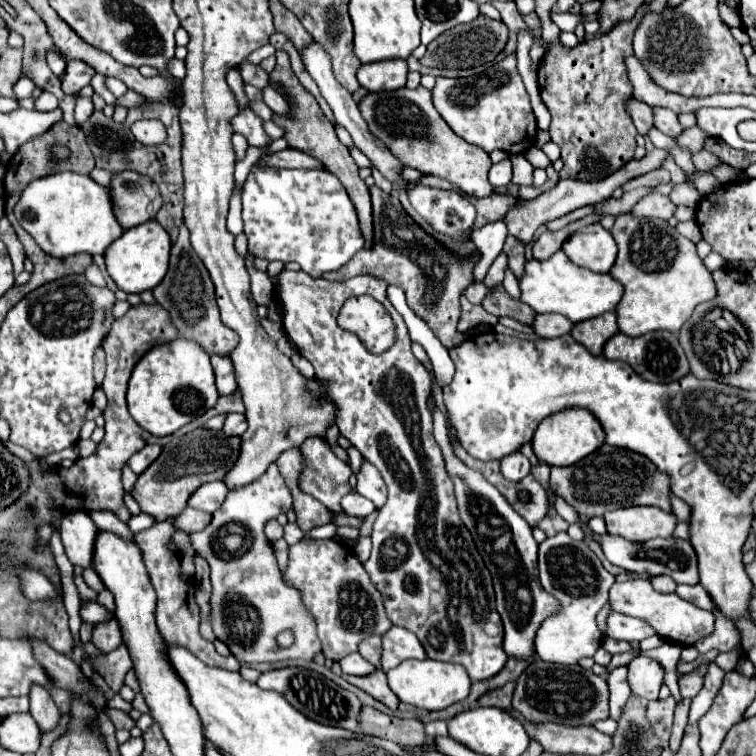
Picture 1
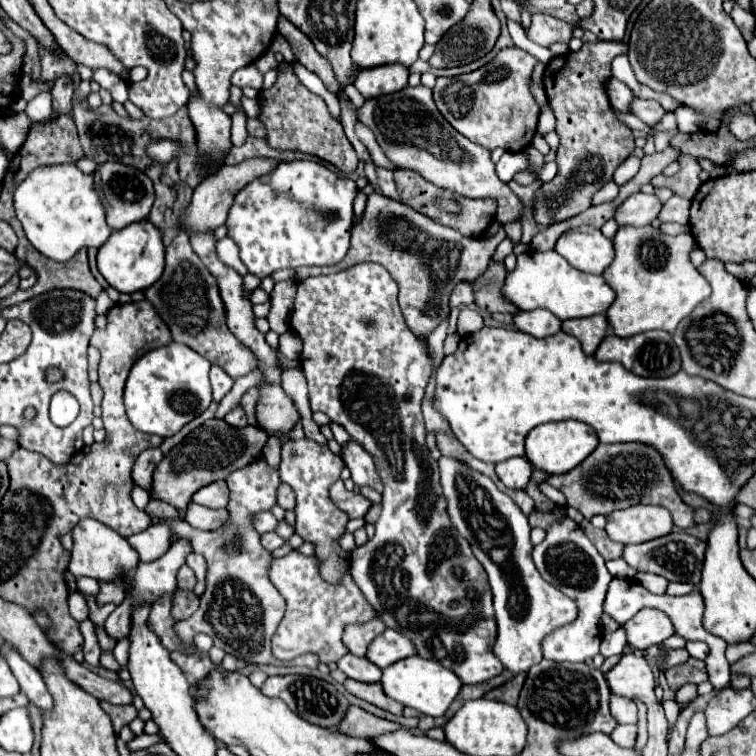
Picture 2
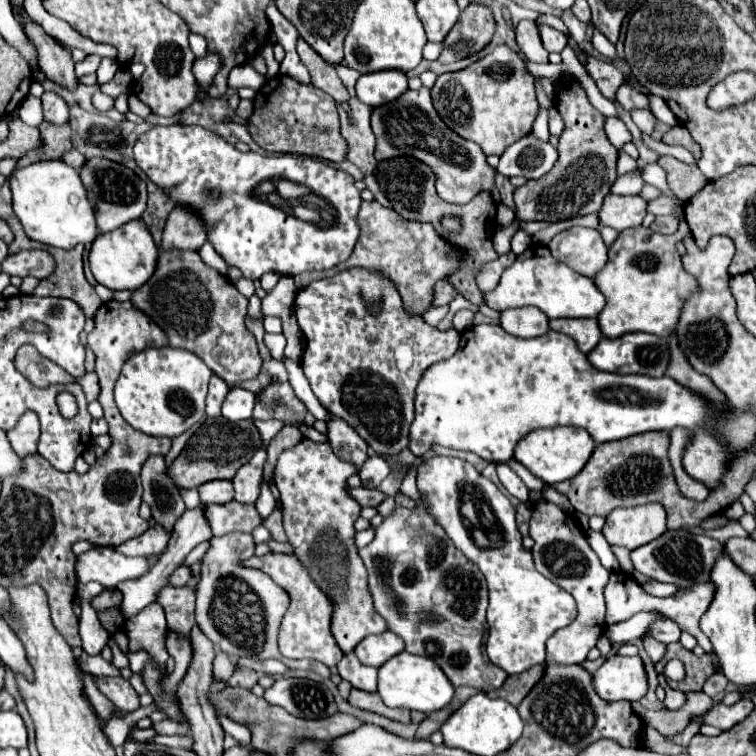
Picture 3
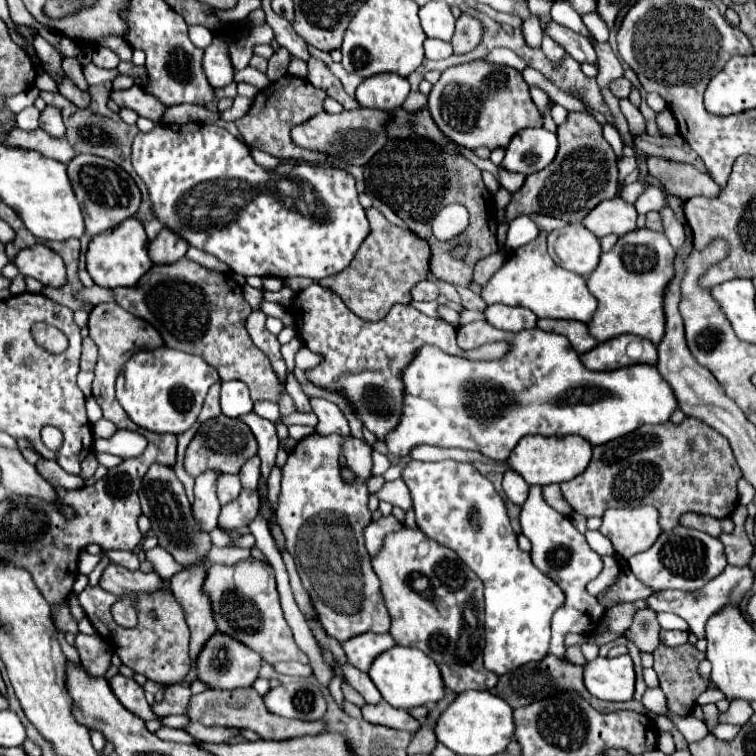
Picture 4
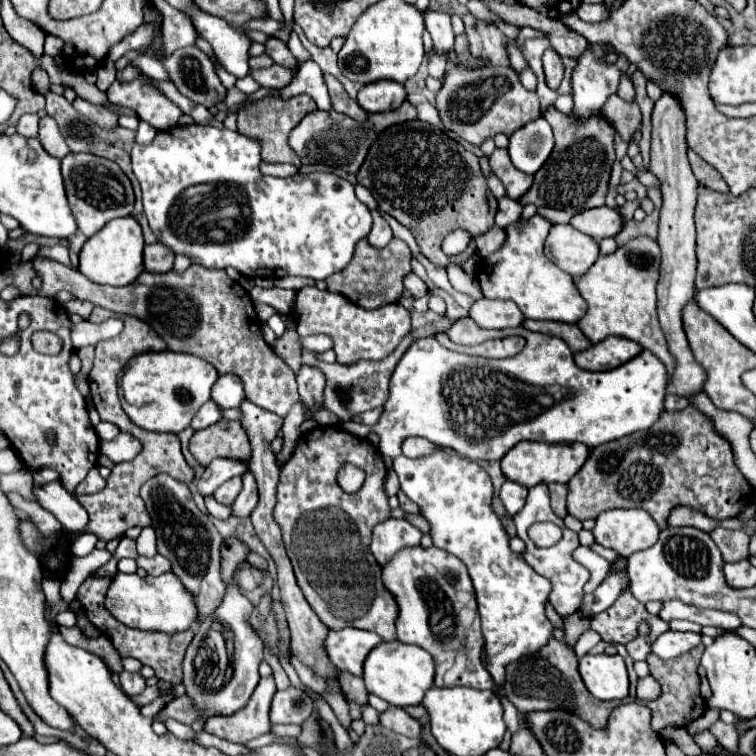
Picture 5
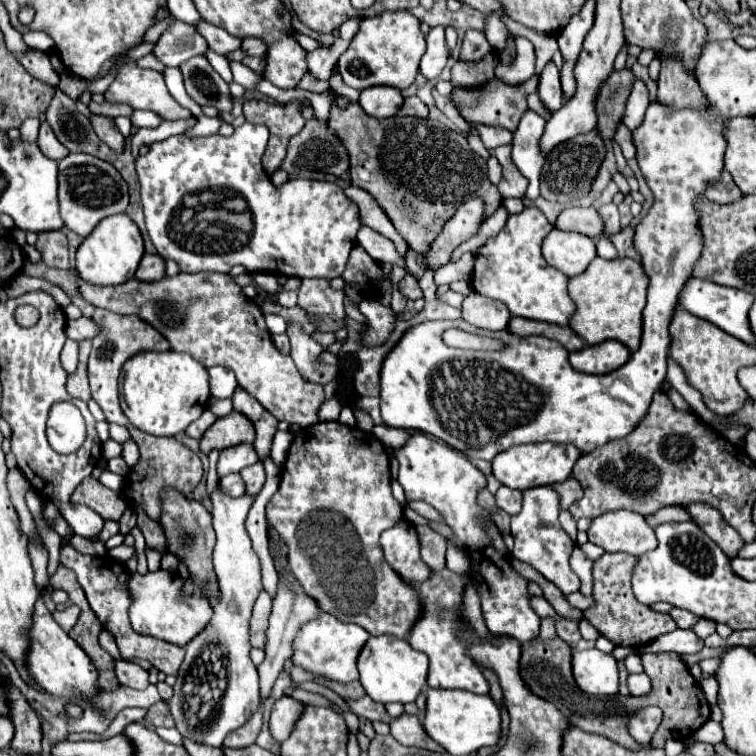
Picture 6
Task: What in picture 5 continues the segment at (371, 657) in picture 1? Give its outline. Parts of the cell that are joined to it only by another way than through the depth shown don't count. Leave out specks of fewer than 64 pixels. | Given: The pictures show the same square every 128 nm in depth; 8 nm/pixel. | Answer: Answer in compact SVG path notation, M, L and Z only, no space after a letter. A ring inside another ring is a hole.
M316 426L304 432L298 438L298 444L290 456L290 460L280 470L280 482L276 492L276 508L274 520L282 530L284 544L288 556L294 566L294 574L298 580L300 590L304 592L312 610L320 616L320 620L328 628L346 628L354 626L360 630L372 630L382 640L392 642L396 640L396 618L398 618L398 604L392 592L386 590L382 584L382 568L376 558L370 554L372 530L382 520L390 518L390 504L388 494L384 488L386 480L386 464L378 452L378 448L368 438L358 438L338 426ZM344 464L354 464L366 472L366 480L362 488L354 494L348 494L340 488L336 476ZM324 508L338 508L344 514L312 514Z

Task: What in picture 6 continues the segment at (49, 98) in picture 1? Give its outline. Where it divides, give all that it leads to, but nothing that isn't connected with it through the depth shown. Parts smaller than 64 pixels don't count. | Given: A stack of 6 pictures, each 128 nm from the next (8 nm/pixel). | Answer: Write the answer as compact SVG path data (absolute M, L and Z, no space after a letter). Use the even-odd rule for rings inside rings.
M28 118L22 126L20 126L20 134L22 134L22 140L24 142L36 142L38 138L38 128L40 128L40 122L38 118Z

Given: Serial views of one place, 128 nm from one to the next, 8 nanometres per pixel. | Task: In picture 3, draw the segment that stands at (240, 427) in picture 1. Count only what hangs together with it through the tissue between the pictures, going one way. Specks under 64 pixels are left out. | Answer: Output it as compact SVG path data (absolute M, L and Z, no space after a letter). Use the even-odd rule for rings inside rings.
M230 388L230 392L224 398L224 404L222 404L222 416L232 422L252 418L254 404L256 404L256 396L250 390Z

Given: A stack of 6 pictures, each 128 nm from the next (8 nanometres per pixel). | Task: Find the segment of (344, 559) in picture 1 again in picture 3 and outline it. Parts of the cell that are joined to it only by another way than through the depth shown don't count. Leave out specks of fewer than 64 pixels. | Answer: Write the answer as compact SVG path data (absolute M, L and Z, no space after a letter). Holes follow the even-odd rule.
M266 554L266 556L252 556L242 564L266 572L290 596L290 608L284 614L278 636L280 652L288 658L312 658L312 660L320 660L328 668L336 666L344 654L334 642L334 636L330 632L330 616L332 616L330 600L324 598L324 592L312 582L312 578L302 568L298 558L290 554Z

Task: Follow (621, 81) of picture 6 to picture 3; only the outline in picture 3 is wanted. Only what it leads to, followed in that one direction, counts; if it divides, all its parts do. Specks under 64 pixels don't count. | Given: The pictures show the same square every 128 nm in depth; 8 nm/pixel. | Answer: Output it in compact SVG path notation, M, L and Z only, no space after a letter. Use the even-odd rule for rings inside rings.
M674 126L670 132L666 132L666 134L662 136L662 142L664 142L664 144L684 146L684 148L688 148L688 150L692 152L694 160L698 160L698 158L700 158L700 148L696 148L696 142L692 140L690 132L688 132L684 126Z

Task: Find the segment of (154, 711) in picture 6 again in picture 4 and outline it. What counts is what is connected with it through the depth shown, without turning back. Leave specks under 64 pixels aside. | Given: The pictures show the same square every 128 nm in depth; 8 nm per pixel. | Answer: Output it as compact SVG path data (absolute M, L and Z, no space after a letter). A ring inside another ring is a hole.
M244 688L240 692L202 692L190 698L190 704L186 708L186 716L190 720L198 720L206 726L236 726L236 728L248 728L258 732L264 740L284 740L284 738L296 738L306 734L320 734L322 722L302 722L302 720L288 720L280 716L272 716L262 702L262 696L254 688Z

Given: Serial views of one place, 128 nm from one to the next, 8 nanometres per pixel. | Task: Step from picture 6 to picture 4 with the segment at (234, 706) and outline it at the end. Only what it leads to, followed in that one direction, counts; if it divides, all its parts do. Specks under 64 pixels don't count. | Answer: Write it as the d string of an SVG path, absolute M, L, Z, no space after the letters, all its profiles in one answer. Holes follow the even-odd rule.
M218 630L214 632L214 636L210 636L210 640L204 644L204 648L200 650L200 654L196 658L198 680L208 684L208 688L212 688L212 690L250 688L254 684L254 680L258 678L260 666L262 666L262 658L254 650L250 650L246 644L242 644L234 636L218 632ZM220 650L224 650L224 660L218 660Z

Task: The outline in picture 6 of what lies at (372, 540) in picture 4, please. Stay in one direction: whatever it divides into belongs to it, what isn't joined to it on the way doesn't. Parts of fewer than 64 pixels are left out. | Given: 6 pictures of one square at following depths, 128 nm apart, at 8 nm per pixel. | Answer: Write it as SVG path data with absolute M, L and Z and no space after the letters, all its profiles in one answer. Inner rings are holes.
M400 520L380 536L384 556L388 564L406 582L426 582L432 576L432 568L420 556L420 544L416 528L408 520Z

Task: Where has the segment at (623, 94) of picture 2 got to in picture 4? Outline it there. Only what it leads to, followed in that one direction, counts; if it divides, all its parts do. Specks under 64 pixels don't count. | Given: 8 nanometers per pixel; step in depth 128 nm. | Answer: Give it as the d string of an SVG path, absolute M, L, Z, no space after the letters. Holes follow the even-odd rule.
M548 22L544 28L544 34L550 36L556 44L560 44L574 60L578 62L596 62L596 52L592 48L592 42L576 32L572 32L570 28L564 28L556 22Z

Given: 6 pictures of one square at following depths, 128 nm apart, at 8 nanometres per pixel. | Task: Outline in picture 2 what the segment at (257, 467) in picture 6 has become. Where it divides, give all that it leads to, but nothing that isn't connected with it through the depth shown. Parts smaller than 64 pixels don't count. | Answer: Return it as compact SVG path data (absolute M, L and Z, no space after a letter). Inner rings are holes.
M190 502L186 510L186 520L192 528L198 530L218 530L230 520L230 512L226 508L204 508L200 504ZM258 512L258 514L252 516L252 524L254 524L254 528L256 528L258 534L264 534L264 532L274 530L276 524L278 524L278 520L270 512Z

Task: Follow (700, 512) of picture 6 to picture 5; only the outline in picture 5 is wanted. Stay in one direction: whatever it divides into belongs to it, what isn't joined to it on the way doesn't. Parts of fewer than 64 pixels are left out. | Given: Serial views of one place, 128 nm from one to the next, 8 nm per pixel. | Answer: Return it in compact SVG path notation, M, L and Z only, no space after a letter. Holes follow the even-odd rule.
M714 528L710 532L712 540L722 552L724 562L738 562L748 558L748 542L750 536L744 530L726 530L726 528Z

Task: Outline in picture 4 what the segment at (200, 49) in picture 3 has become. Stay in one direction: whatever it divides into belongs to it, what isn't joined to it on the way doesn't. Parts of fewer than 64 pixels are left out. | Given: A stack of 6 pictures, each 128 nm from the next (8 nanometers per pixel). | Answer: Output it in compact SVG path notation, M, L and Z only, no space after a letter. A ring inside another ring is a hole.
M188 26L188 36L190 36L192 44L198 46L198 48L202 48L202 50L204 50L204 48L212 42L212 38L214 38L214 34L208 32L208 28L204 28L204 26Z

